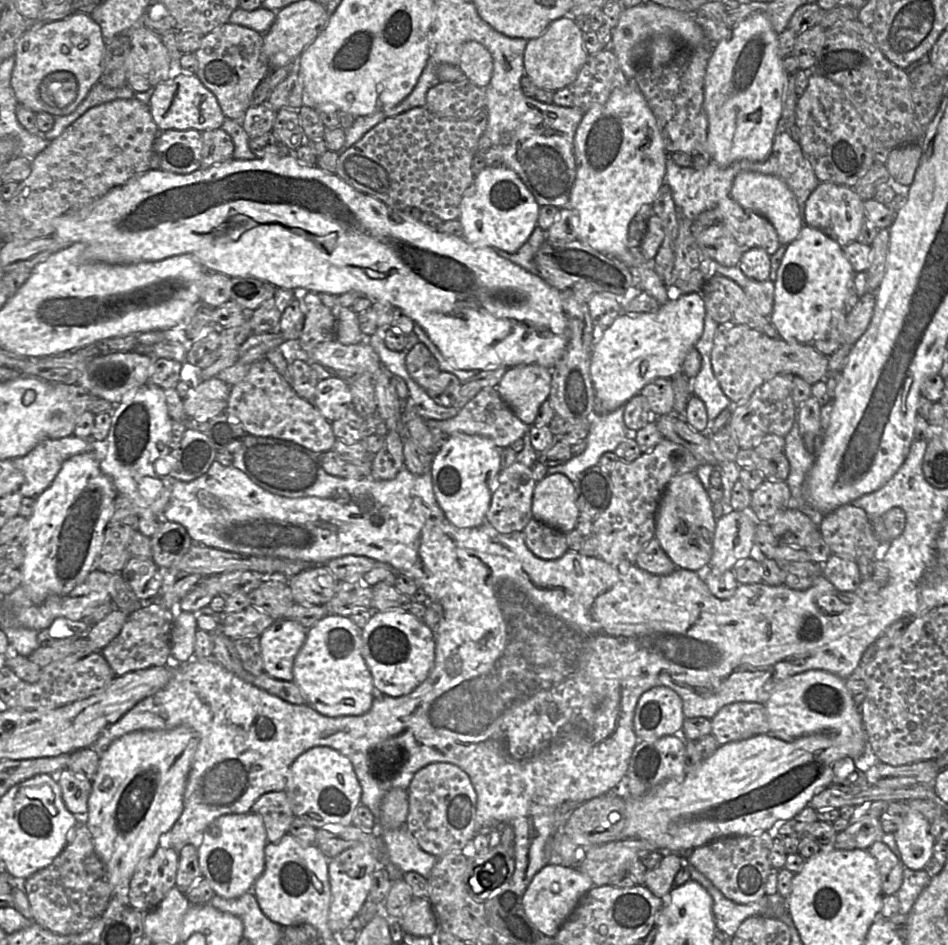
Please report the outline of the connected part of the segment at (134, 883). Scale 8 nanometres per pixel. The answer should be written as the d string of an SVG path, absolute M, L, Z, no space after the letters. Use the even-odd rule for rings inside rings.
M159 845L154 854L135 869L129 883L129 904L146 913L155 908L171 888L176 886L178 852Z

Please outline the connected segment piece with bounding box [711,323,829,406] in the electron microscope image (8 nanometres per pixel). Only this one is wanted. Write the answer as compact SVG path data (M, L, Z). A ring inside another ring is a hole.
M725 323L716 330L711 364L722 391L737 406L747 402L757 387L780 374L801 377L811 386L825 380L828 357L816 350L812 343L789 343L780 337L771 338L745 325Z

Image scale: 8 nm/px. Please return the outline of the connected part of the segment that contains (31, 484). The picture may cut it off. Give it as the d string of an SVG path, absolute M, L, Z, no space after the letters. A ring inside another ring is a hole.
M73 434L59 439L44 439L39 442L29 453L22 457L12 459L14 466L20 470L25 481L20 490L23 497L36 498L44 490L46 490L61 469L62 464L70 457L87 452L92 449L93 441L91 439L83 439Z

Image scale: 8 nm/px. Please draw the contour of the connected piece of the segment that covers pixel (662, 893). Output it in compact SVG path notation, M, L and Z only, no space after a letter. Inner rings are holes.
M677 853L663 856L661 862L652 870L647 870L645 885L654 895L663 898L664 903L674 887L673 882L678 871L685 867L685 858Z

